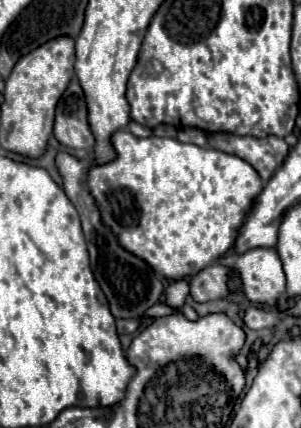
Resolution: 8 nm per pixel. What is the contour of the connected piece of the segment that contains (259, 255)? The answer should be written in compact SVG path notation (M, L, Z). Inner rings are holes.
M257 247L243 255L227 255L219 263L239 273L243 293L251 301L275 303L285 293L285 271L275 247Z

